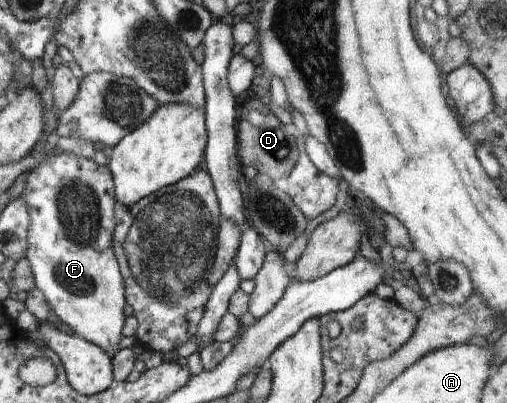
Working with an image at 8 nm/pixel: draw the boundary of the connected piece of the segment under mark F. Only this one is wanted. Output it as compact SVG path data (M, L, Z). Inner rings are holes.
M57 152L46 164L39 164L28 173L22 194L29 212L25 258L31 266L34 288L43 294L55 316L72 328L74 335L112 356L126 344L122 330L127 302L123 276L112 246L116 221L111 172L107 165L97 166L93 159Z

